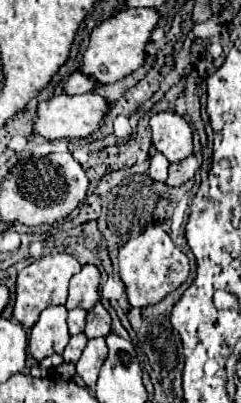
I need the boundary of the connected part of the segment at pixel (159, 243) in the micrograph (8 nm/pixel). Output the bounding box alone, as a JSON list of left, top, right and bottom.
[119,225,189,307]

